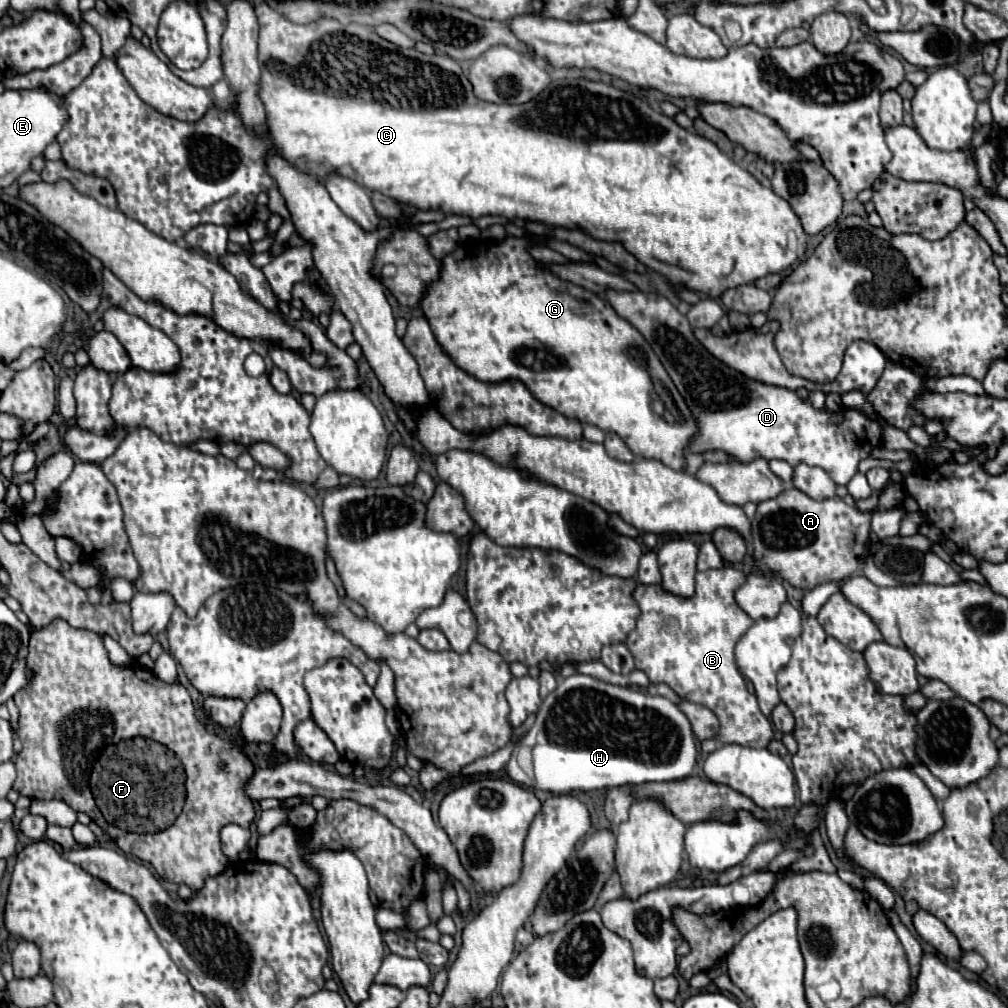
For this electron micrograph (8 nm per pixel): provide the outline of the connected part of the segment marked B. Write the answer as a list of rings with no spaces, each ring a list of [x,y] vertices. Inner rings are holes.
[[[734,567],[708,569],[704,573],[696,573],[696,593],[692,599],[682,599],[666,593],[660,585],[638,585],[634,591],[634,599],[640,607],[638,627],[628,635],[626,645],[636,659],[636,669],[644,671],[652,683],[670,685],[680,697],[692,703],[700,703],[714,711],[720,719],[720,733],[716,739],[720,743],[736,743],[746,747],[766,747],[772,739],[772,725],[766,715],[762,715],[756,697],[748,693],[746,681],[738,671],[734,661],[734,645],[742,637],[742,631],[754,623],[736,603],[734,591],[744,583],[744,573]]]

